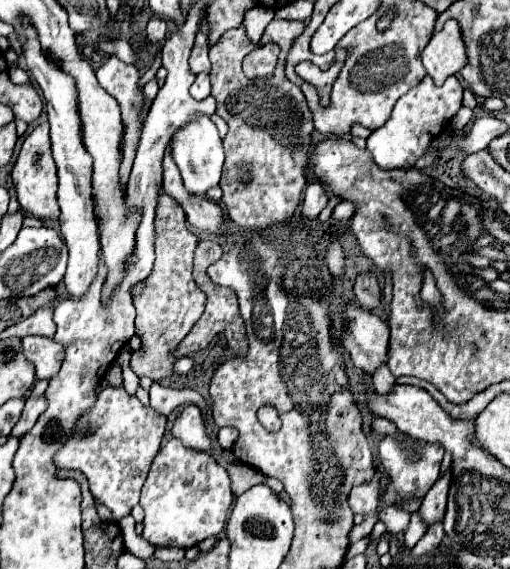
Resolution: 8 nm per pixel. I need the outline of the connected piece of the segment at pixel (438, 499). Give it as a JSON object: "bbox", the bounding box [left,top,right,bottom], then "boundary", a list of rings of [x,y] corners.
{"bbox":[418,466,452,524],"boundary":[[[452,466],[436,480],[436,484],[432,486],[432,490],[428,490],[428,494],[424,496],[424,502],[422,502],[422,506],[420,506],[418,512],[420,512],[420,516],[428,524],[436,522],[436,518],[444,518],[450,482],[452,482]]]}

